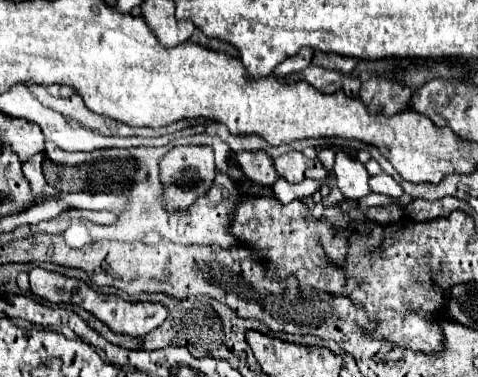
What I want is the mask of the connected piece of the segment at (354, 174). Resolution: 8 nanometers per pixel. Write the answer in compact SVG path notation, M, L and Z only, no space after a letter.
M336 150L336 162L334 162L332 172L336 174L336 186L340 188L344 198L360 200L372 194L370 184L368 184L370 174L366 172L366 166L358 162L352 154L344 150Z

